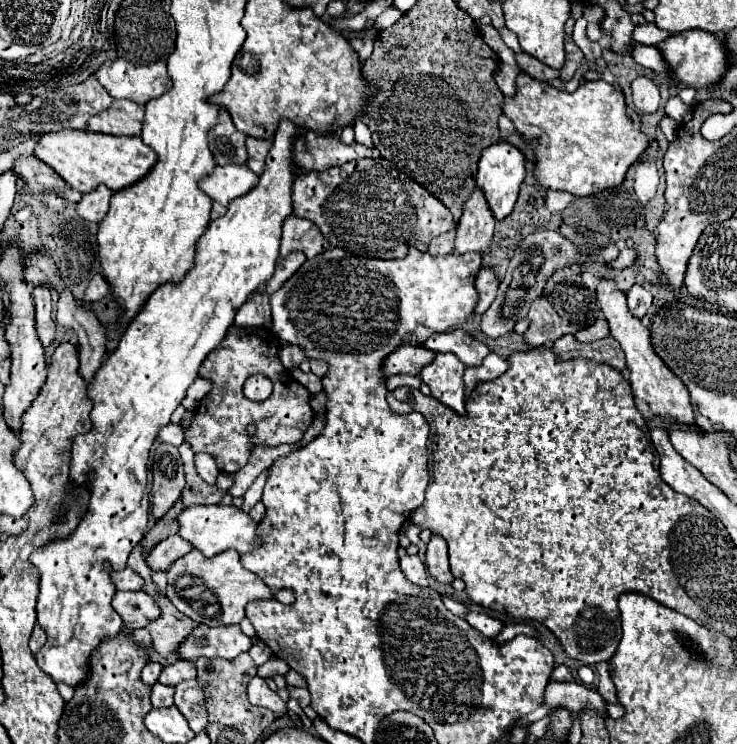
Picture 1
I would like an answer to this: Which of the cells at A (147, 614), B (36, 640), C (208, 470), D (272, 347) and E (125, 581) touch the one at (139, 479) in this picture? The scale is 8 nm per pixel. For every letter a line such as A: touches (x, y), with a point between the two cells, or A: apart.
A: touches (116, 610)
B: touches (45, 634)
C: apart
D: touches (214, 349)
E: touches (112, 577)

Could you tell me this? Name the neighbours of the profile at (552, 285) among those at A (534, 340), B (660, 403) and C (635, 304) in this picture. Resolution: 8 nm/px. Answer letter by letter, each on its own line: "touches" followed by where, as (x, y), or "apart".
A: touches (558, 313)
B: touches (597, 299)
C: apart

